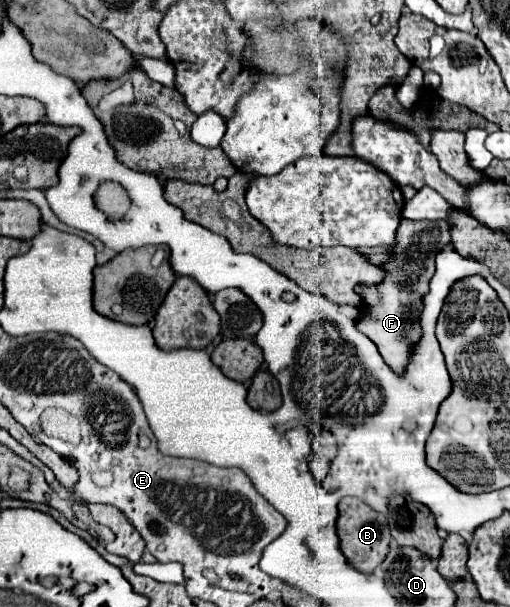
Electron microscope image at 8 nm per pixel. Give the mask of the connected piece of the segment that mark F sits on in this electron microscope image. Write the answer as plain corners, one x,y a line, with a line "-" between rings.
404,219
398,227
396,245
392,259
384,263
386,277
378,287
358,287
364,297
364,315
358,319
358,329
370,337
386,363
402,373
410,345
420,337
418,315
422,309
422,297
428,291
428,281
434,275
434,257
440,249
450,243
450,233
446,221
408,221

